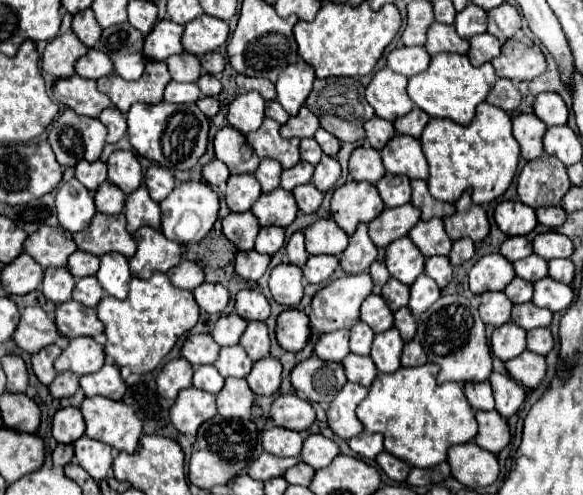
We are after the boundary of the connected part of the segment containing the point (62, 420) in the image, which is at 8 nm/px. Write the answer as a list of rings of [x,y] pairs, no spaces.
[[[63,407],[53,417],[53,437],[57,443],[75,443],[85,433],[85,419],[81,409],[77,407]]]

